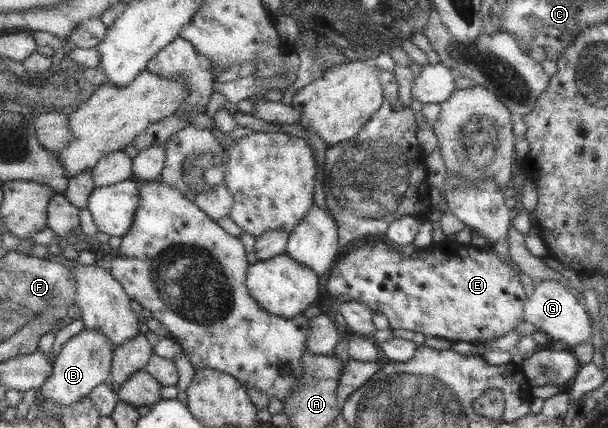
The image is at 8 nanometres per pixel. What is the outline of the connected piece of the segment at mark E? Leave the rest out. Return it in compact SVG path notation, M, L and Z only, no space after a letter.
M444 240L430 243L408 256L400 256L396 249L392 250L384 241L378 241L378 244L368 246L352 245L343 253L321 281L322 290L334 297L346 294L354 301L366 304L372 313L379 312L386 317L389 329L419 332L425 337L436 337L450 343L477 345L504 336L520 323L522 314L525 314L523 310L527 298L526 294L522 294L518 276L490 249L483 251L470 244Z

